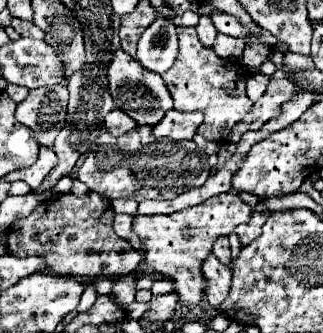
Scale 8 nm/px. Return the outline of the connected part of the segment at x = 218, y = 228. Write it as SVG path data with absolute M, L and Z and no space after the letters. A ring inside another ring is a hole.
M226 192L208 198L204 204L172 214L154 214L154 216L136 214L132 230L138 234L142 242L140 250L142 262L154 272L170 278L174 282L176 294L190 308L192 304L198 304L202 300L204 276L200 272L200 264L212 250L216 236L228 236L238 224L248 222L250 216L252 210L242 202L242 198L234 192Z

